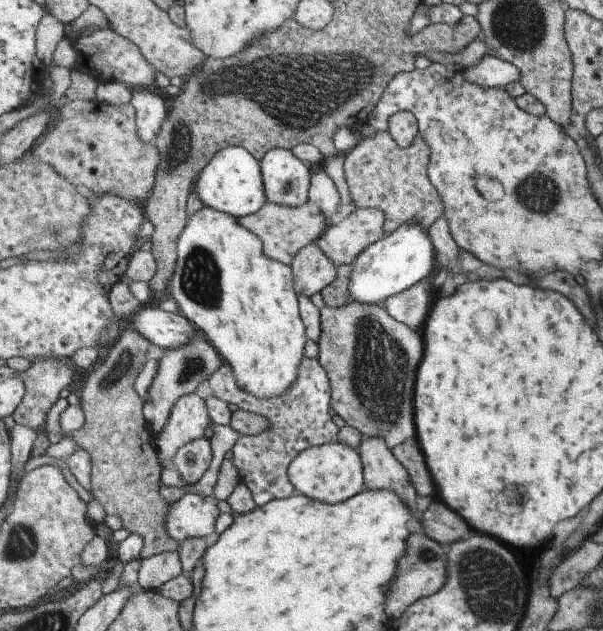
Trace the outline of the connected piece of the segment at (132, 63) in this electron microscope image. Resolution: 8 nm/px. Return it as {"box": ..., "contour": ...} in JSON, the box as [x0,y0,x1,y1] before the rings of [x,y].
{"box":[75,25,155,90],"contour":[[[109,25],[89,30],[75,40],[77,69],[91,74],[99,82],[121,82],[131,90],[155,86],[154,67],[139,51],[136,44],[117,33]]]}

